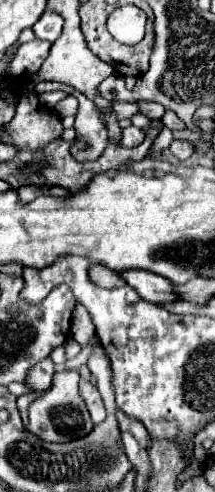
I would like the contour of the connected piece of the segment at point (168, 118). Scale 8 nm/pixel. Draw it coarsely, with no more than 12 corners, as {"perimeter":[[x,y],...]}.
{"perimeter":[[167,110],[161,119],[170,130],[183,130],[186,125],[172,112]]}

